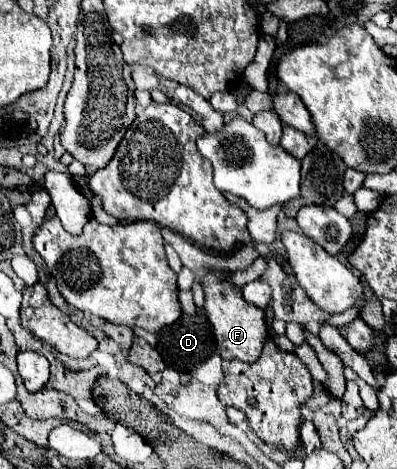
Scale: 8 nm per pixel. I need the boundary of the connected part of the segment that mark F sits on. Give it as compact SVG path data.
M207 272L203 276L205 312L213 326L217 352L225 360L241 360L245 364L253 364L261 356L263 344L267 342L267 326L263 320L263 312L255 306L247 306L247 302L243 302L241 290L225 284L225 276L227 274L221 272Z

